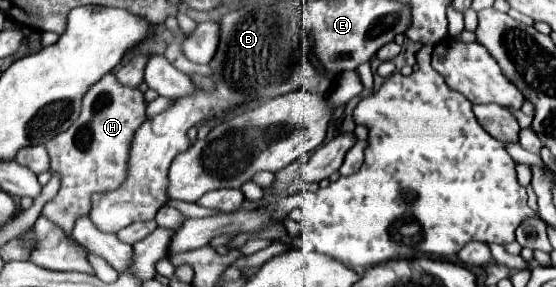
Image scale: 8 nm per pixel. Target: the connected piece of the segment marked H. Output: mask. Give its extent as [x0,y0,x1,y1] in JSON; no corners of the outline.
[43,74,145,230]

